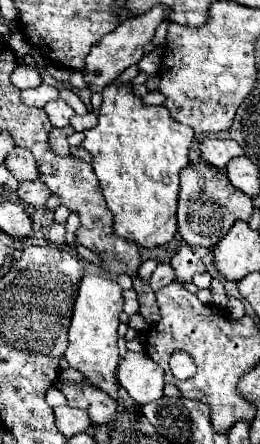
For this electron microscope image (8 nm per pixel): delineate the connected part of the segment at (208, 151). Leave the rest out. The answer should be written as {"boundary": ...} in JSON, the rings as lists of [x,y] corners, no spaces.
{"boundary":[[[206,139],[200,143],[202,159],[218,169],[226,169],[228,161],[232,161],[238,155],[244,155],[244,149],[232,139]]]}

